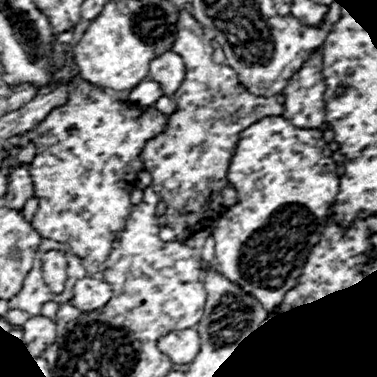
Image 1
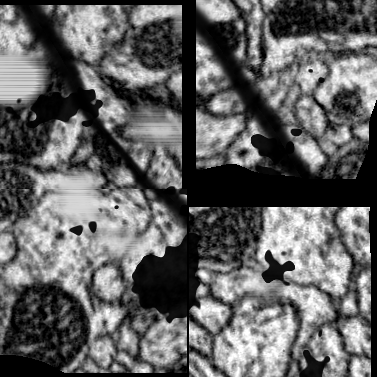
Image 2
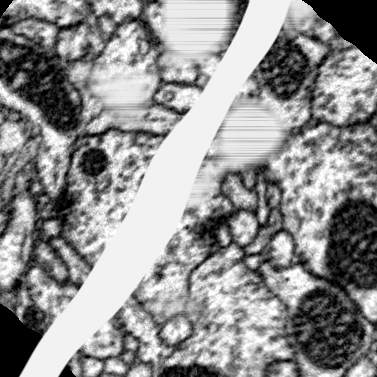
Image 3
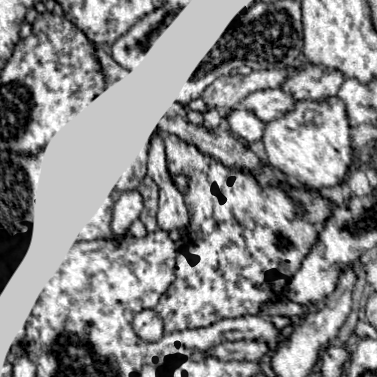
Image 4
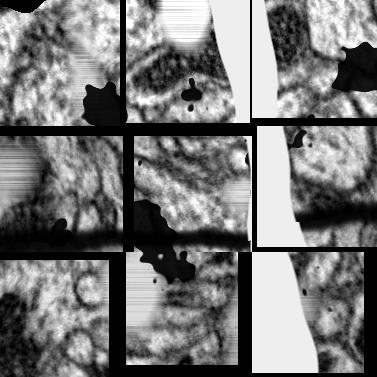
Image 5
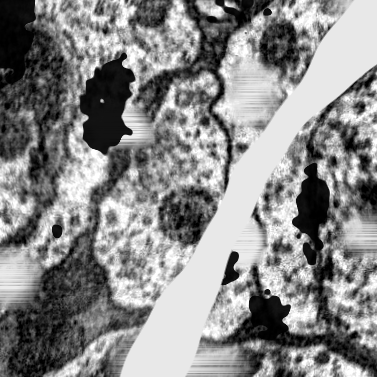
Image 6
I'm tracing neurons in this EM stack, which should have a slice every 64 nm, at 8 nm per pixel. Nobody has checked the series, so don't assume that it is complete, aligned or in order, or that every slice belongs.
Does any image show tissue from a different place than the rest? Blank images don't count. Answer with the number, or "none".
6

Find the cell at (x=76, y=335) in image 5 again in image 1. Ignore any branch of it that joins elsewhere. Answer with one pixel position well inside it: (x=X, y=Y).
(x=39, y=332)

